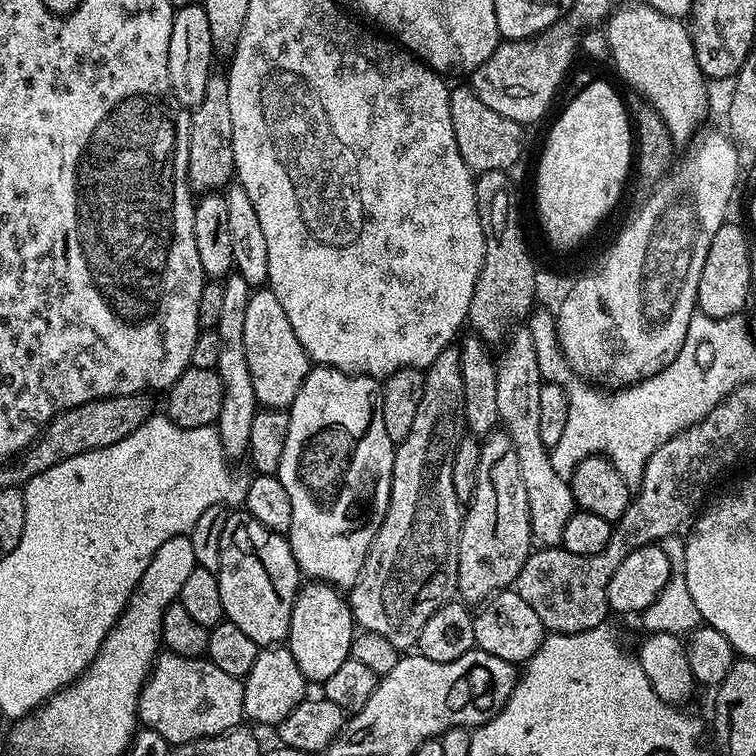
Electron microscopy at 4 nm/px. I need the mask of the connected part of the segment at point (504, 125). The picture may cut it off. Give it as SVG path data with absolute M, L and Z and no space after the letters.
M453 87L449 91L448 97L450 98L450 122L454 122L454 138L458 142L458 150L462 154L462 162L466 162L466 166L473 174L512 170L512 167L519 162L520 151L524 148L525 129L521 124L514 122L510 118L502 118L502 114L498 114L498 110L490 110L490 106L486 106L472 92L471 87Z

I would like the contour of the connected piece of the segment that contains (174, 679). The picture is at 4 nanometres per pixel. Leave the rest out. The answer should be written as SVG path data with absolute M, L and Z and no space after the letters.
M165 651L157 655L148 681L140 692L138 720L143 727L153 728L170 746L192 744L211 736L222 736L239 729L244 715L244 681L225 674L207 658L186 658Z

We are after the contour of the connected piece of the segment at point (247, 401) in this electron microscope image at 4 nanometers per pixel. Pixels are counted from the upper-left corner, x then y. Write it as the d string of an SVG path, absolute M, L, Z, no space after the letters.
M229 274L222 281L222 315L218 317L215 331L222 338L222 346L215 370L222 378L224 393L222 394L222 410L214 425L216 433L222 438L222 450L230 458L243 457L248 451L250 442L250 422L254 422L254 414L258 410L254 382L250 378L250 366L246 366L246 306L250 302L254 289L248 285L246 278Z

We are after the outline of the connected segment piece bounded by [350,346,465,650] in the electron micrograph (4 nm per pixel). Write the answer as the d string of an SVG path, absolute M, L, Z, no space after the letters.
M449 346L434 358L434 362L424 372L424 389L422 390L422 402L418 402L418 414L414 414L414 423L410 425L410 434L402 443L395 445L396 457L392 467L392 485L390 486L390 502L386 514L382 518L380 528L374 534L370 542L370 550L366 554L366 562L356 579L356 585L350 590L350 603L352 605L352 619L363 631L382 635L386 641L392 643L399 650L412 650L419 645L422 626L430 622L430 614L438 610L444 604L453 603L457 595L458 586L458 542L460 541L460 526L462 523L462 502L454 494L454 478L450 478L450 470L453 466L454 450L458 446L465 427L463 408L463 382L462 370L459 368L459 347Z

